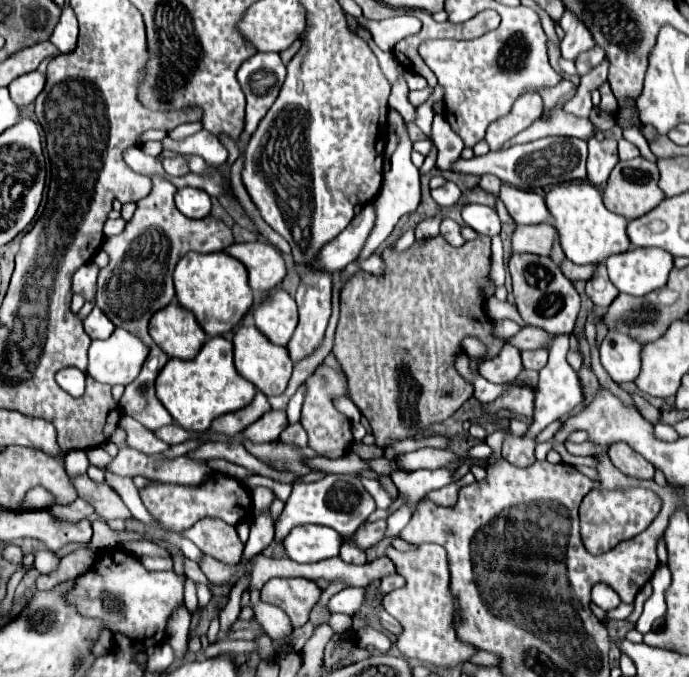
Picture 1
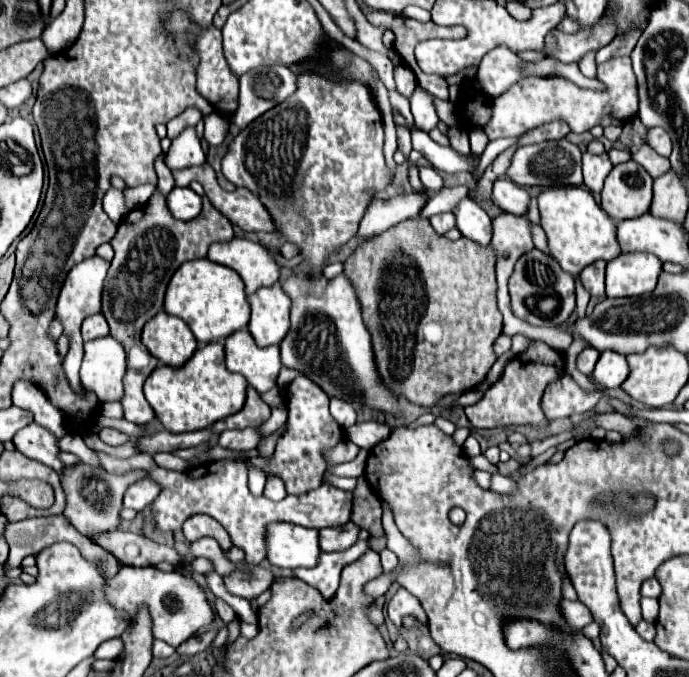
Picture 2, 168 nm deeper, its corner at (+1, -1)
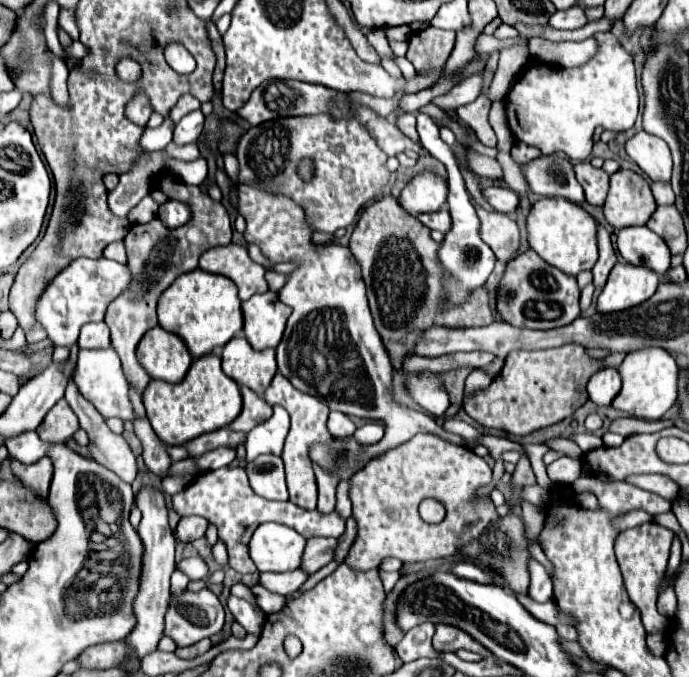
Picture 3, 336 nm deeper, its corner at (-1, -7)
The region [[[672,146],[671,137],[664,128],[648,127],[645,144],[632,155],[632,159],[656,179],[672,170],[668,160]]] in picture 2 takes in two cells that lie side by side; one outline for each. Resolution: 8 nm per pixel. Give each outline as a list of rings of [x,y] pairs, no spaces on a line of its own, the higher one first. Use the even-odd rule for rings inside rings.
[[[648,127],[645,143],[660,156],[669,157],[672,152],[671,137],[664,128]]]
[[[646,143],[641,146],[638,152],[632,155],[632,159],[640,166],[643,166],[653,179],[672,170],[668,157],[658,155]]]

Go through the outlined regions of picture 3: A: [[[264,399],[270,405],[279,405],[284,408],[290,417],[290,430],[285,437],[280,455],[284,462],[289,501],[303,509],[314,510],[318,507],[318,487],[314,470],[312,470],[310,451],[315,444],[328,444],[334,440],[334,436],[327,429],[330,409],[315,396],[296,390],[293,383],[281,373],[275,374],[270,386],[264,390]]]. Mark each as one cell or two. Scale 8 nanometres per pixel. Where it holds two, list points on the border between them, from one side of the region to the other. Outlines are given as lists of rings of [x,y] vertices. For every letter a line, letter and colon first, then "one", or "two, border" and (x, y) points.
A: one

